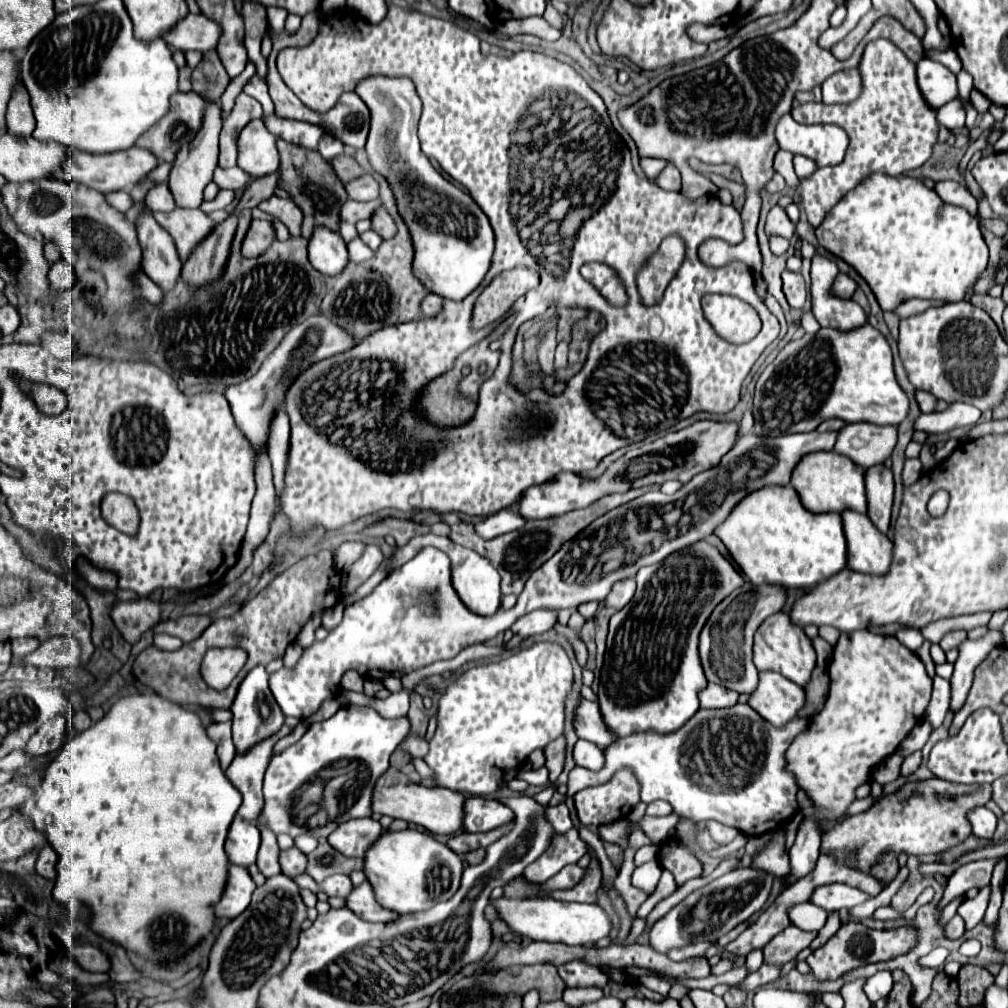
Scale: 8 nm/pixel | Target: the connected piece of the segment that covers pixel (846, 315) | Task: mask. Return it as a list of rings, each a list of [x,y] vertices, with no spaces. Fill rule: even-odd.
[[[818,253],[812,257],[812,273],[810,273],[812,313],[820,323],[820,327],[852,331],[866,325],[866,313],[856,301],[842,299],[832,293],[832,283],[838,273],[840,273],[838,265],[828,257]]]

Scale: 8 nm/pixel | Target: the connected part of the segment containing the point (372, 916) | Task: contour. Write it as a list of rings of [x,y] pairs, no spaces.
[[[368,881],[360,883],[358,887],[354,887],[350,891],[350,895],[346,897],[346,907],[352,909],[358,917],[362,917],[366,921],[382,921],[382,923],[386,923],[386,921],[392,921],[394,915],[398,915],[398,913],[382,907],[376,901],[374,889],[372,889],[372,885]]]

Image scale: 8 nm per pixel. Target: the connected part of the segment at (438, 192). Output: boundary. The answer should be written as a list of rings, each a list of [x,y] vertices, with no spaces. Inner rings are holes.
[[[368,75],[356,85],[356,93],[368,105],[370,115],[372,115],[370,135],[368,135],[368,143],[366,143],[368,159],[370,159],[372,167],[390,181],[390,185],[398,197],[400,215],[410,225],[410,233],[414,233],[414,275],[432,293],[438,293],[444,299],[462,301],[484,281],[484,277],[492,265],[494,231],[490,227],[488,217],[484,215],[484,211],[474,203],[474,199],[464,189],[446,181],[430,165],[428,157],[422,153],[420,143],[418,143],[418,135],[416,135],[422,103],[420,103],[420,97],[416,95],[414,83],[410,79]]]

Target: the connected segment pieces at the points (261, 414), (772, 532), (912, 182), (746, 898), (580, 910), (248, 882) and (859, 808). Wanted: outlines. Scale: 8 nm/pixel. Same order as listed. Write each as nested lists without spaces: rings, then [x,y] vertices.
[[[318,315],[308,317],[304,323],[296,325],[282,339],[282,345],[278,345],[278,349],[274,353],[270,353],[270,357],[262,363],[262,369],[254,377],[242,381],[242,385],[232,385],[230,389],[226,389],[226,399],[230,403],[234,423],[254,449],[254,455],[256,455],[254,467],[258,463],[260,453],[264,453],[268,449],[268,433],[270,433],[272,419],[278,413],[278,409],[284,409],[288,389],[298,379],[298,373],[304,373],[312,365],[316,365],[328,357],[334,357],[354,345],[356,345],[356,341],[350,341],[350,337],[346,337],[346,333],[342,333],[342,329],[338,329],[338,325],[326,321],[326,317],[318,317]]]
[[[772,485],[758,489],[758,493],[746,497],[746,501],[742,501],[742,505],[738,505],[738,509],[734,509],[734,513],[730,513],[730,517],[718,525],[714,533],[720,537],[732,559],[740,565],[742,573],[754,585],[770,583],[782,585],[786,589],[808,589],[820,581],[834,577],[846,567],[846,537],[842,529],[842,517],[838,513],[810,513],[802,507],[800,497],[792,485]]]
[[[876,173],[870,181],[864,181],[862,185],[858,185],[858,189],[852,189],[850,195],[846,195],[826,217],[826,221],[816,229],[816,237],[818,237],[818,243],[828,249],[830,253],[842,257],[846,263],[850,263],[864,279],[866,283],[870,285],[870,289],[874,291],[882,311],[892,311],[894,305],[900,305],[902,301],[906,299],[912,299],[912,297],[918,297],[918,299],[932,299],[932,301],[946,301],[946,303],[954,303],[954,301],[962,301],[966,297],[966,293],[978,283],[980,279],[980,273],[986,269],[988,265],[988,247],[984,243],[984,237],[978,229],[978,221],[976,217],[972,217],[966,209],[962,207],[956,207],[956,205],[946,205],[938,195],[936,191],[928,189],[920,179],[910,179],[910,177],[882,177],[880,173]]]
[[[750,867],[734,869],[712,883],[696,889],[684,901],[680,901],[670,913],[658,919],[650,931],[650,945],[658,953],[666,953],[666,949],[684,947],[694,941],[716,941],[718,937],[732,931],[736,925],[750,919],[756,911],[760,911],[770,895],[774,875],[756,871]]]
[[[500,897],[492,903],[498,905],[498,913],[502,913],[502,921],[506,921],[514,933],[528,937],[532,941],[536,939],[536,941],[566,943],[566,945],[588,945],[588,943],[596,943],[602,937],[608,937],[612,931],[612,921],[600,905],[562,903],[552,897],[530,899],[530,901],[504,901]]]
[[[230,865],[224,893],[220,901],[212,905],[214,915],[228,917],[228,919],[238,917],[250,905],[250,895],[254,889],[256,889],[256,883],[252,881],[248,869],[240,865]]]
[[[871,796],[864,799],[856,799],[847,808],[846,815],[849,816],[849,815],[861,813],[862,811],[866,811],[866,809],[868,809],[868,807],[870,807],[870,805],[872,805],[872,803],[876,801],[876,799],[877,798]]]

